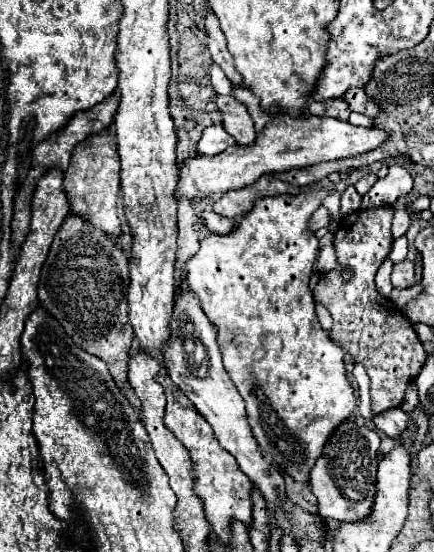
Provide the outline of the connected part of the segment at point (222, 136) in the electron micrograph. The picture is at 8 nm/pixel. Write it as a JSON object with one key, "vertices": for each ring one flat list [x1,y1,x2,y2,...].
{"vertices":[[211,125,203,131,203,137,197,143,197,151,201,155,217,155,217,153,223,153,231,145,235,145,231,135,221,125]]}

